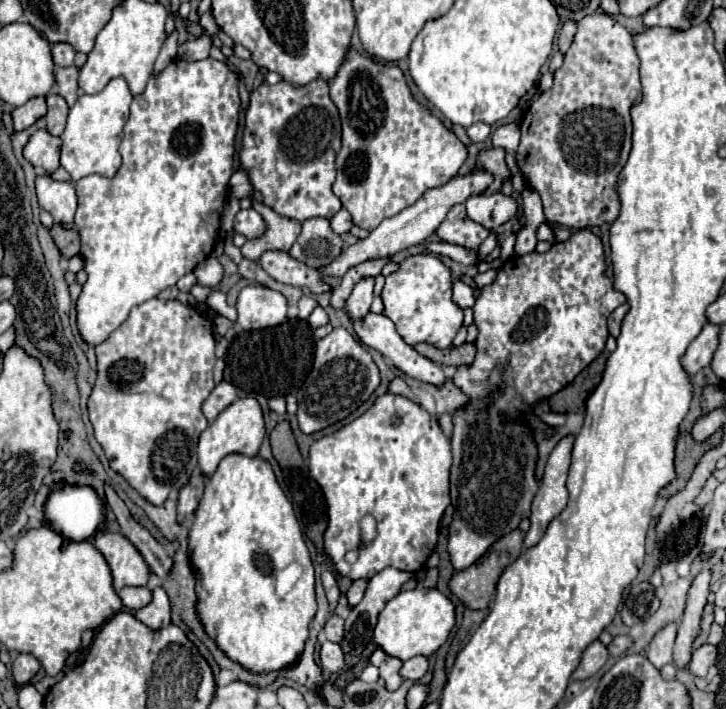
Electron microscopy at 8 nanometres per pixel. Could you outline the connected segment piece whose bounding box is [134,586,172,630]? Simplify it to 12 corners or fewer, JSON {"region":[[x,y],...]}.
{"region":[[164,588],[152,590],[154,598],[134,616],[160,630],[170,626],[170,602]]}

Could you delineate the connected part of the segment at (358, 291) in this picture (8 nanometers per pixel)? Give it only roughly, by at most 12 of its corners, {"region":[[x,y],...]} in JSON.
{"region":[[362,278],[354,286],[346,308],[350,318],[368,314],[374,278]]}

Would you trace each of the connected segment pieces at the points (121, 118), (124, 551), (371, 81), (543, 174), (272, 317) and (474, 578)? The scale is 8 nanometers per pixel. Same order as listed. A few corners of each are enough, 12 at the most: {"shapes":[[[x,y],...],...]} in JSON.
{"shapes":[[[124,78],[70,108],[60,164],[72,182],[120,168]],[[98,532],[116,592],[146,586],[150,566],[122,534]],[[350,46],[332,188],[374,230],[468,158],[404,72]],[[596,12],[520,124],[548,222],[620,214],[642,98],[634,38]],[[246,286],[236,302],[238,326],[260,330],[286,320],[286,298]],[[508,532],[478,562],[450,580],[452,594],[486,610],[504,564],[524,548],[524,532]]]}

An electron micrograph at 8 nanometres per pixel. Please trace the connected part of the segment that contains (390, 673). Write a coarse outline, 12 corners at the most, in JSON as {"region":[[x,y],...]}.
{"region":[[374,650],[370,662],[380,670],[388,690],[402,684],[402,660]]}

